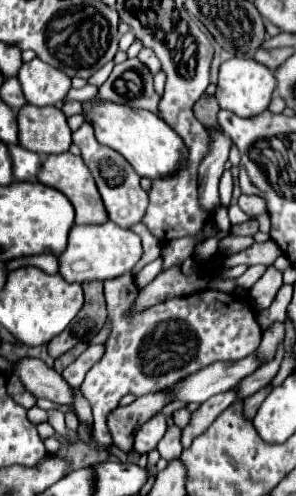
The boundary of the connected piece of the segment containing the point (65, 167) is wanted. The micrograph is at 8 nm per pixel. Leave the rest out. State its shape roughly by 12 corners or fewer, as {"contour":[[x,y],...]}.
{"contour":[[80,155],[46,157],[36,179],[62,191],[76,223],[108,221]]}

